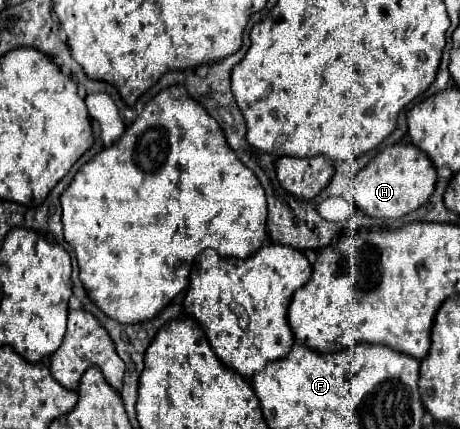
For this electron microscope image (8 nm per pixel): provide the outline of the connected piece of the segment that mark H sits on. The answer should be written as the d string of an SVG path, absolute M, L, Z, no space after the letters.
M395 144L385 150L381 150L355 178L349 198L353 200L355 208L365 212L373 218L403 218L409 212L423 206L429 196L435 190L437 172L419 148L413 148L411 144Z

